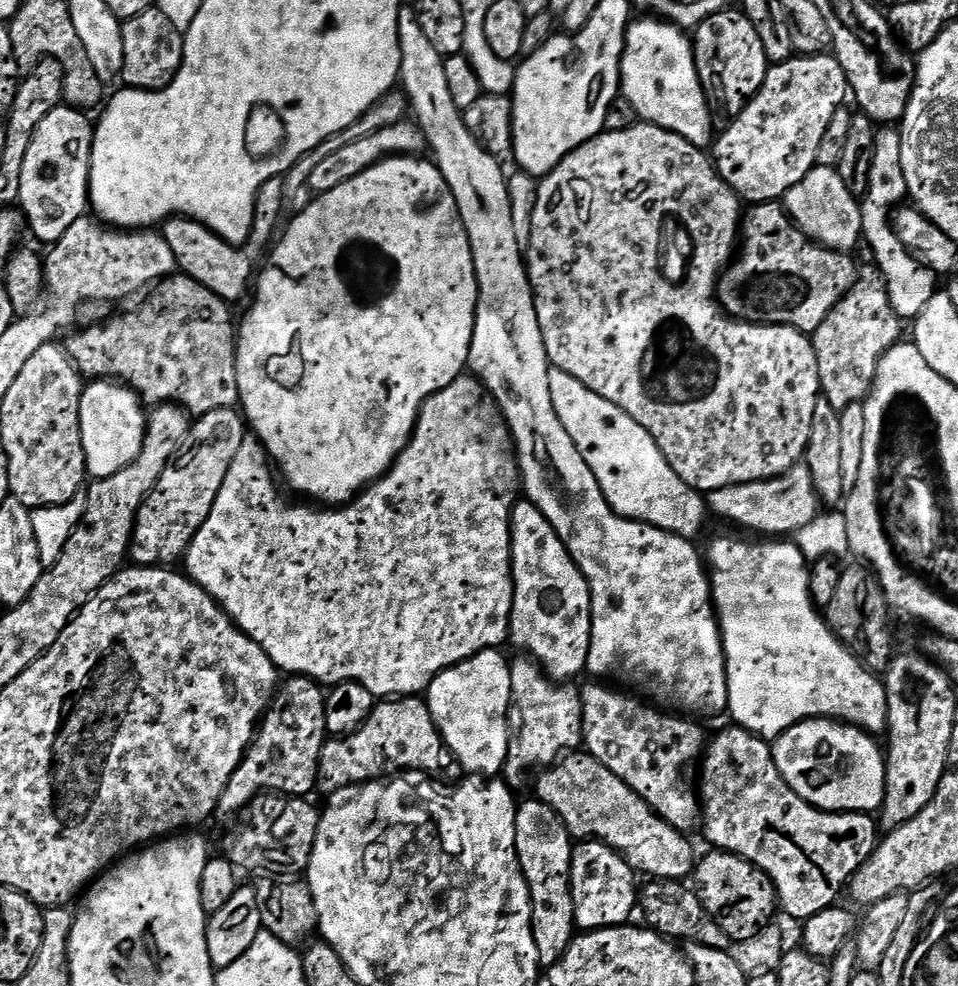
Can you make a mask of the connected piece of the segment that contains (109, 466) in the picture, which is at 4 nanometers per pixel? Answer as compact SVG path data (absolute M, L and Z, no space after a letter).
M93 380L85 387L80 403L80 429L82 430L82 450L86 454L87 475L92 480L110 478L118 470L126 470L140 453L142 429L148 424L145 405L131 388L111 380Z

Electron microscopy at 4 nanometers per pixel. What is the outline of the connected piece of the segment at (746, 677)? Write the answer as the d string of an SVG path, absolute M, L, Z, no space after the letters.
M724 536L716 540L706 552L706 564L710 569L710 583L712 585L712 603L716 609L716 619L720 621L720 636L724 639L724 660L728 663L728 712L733 716L739 727L745 728L756 736L775 738L780 736L787 728L802 723L803 720L834 720L851 724L853 728L860 728L869 734L883 733L888 726L888 703L884 681L877 673L864 667L863 660L847 648L828 628L828 622L818 611L810 598L808 589L809 561L796 548L792 542L760 542L764 544L751 544L748 540L731 540Z

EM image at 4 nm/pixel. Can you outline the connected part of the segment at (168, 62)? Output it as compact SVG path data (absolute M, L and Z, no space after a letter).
M156 7L134 14L134 18L123 21L120 29L124 39L124 65L120 80L127 87L153 92L165 88L178 74L184 57L185 33L174 25Z

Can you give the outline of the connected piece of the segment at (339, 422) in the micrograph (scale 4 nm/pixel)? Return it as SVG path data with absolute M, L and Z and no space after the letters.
M398 155L382 159L365 172L350 178L350 182L342 182L342 186L334 190L319 193L312 204L306 206L306 210L295 213L291 217L293 220L289 222L288 229L287 224L283 229L284 237L282 232L271 249L272 265L265 272L263 269L259 273L258 283L254 288L256 301L249 306L244 321L239 321L238 324L236 369L240 391L239 407L242 409L247 427L251 435L264 443L268 458L272 461L275 471L282 477L283 483L289 489L292 487L294 491L301 492L304 495L301 497L324 506L343 506L355 500L369 484L381 480L410 442L425 402L434 394L438 394L438 390L446 390L450 382L465 375L468 368L478 302L474 258L470 254L470 244L458 214L458 206L454 202L454 194L450 194L435 163L428 158L422 159L424 158L417 158L415 155Z

